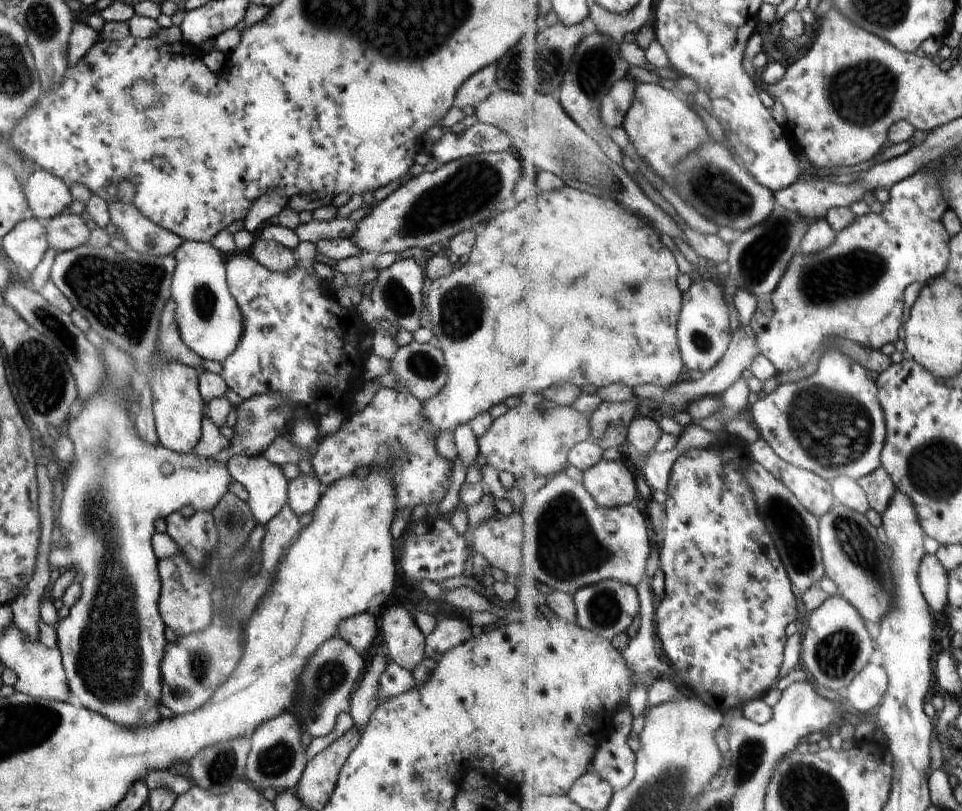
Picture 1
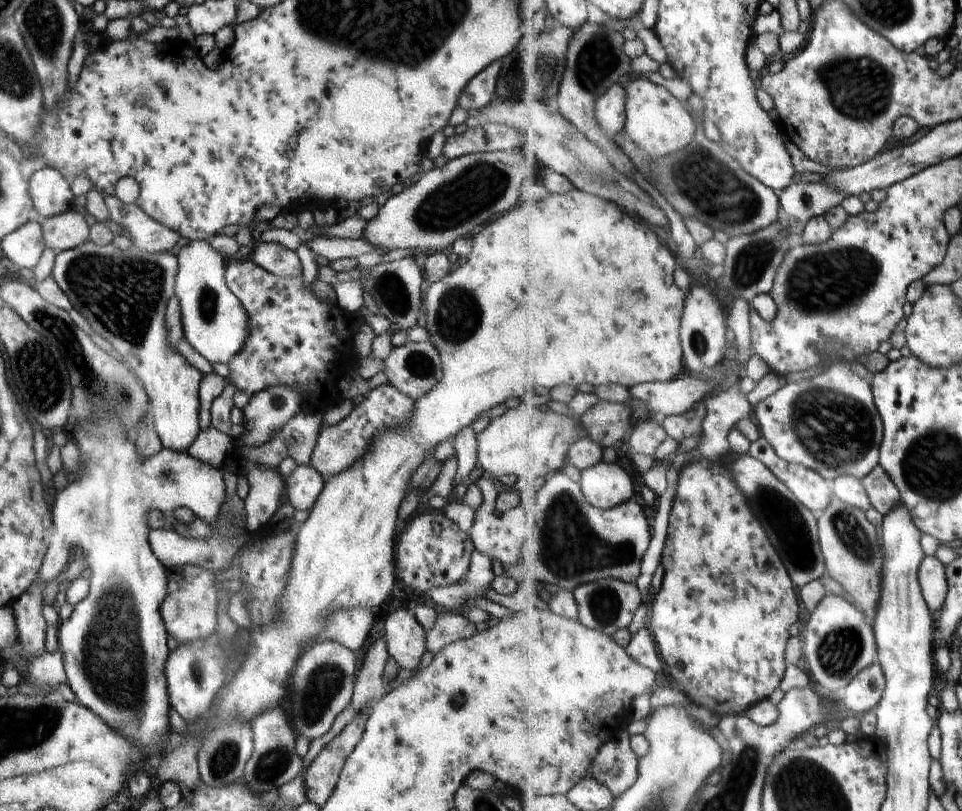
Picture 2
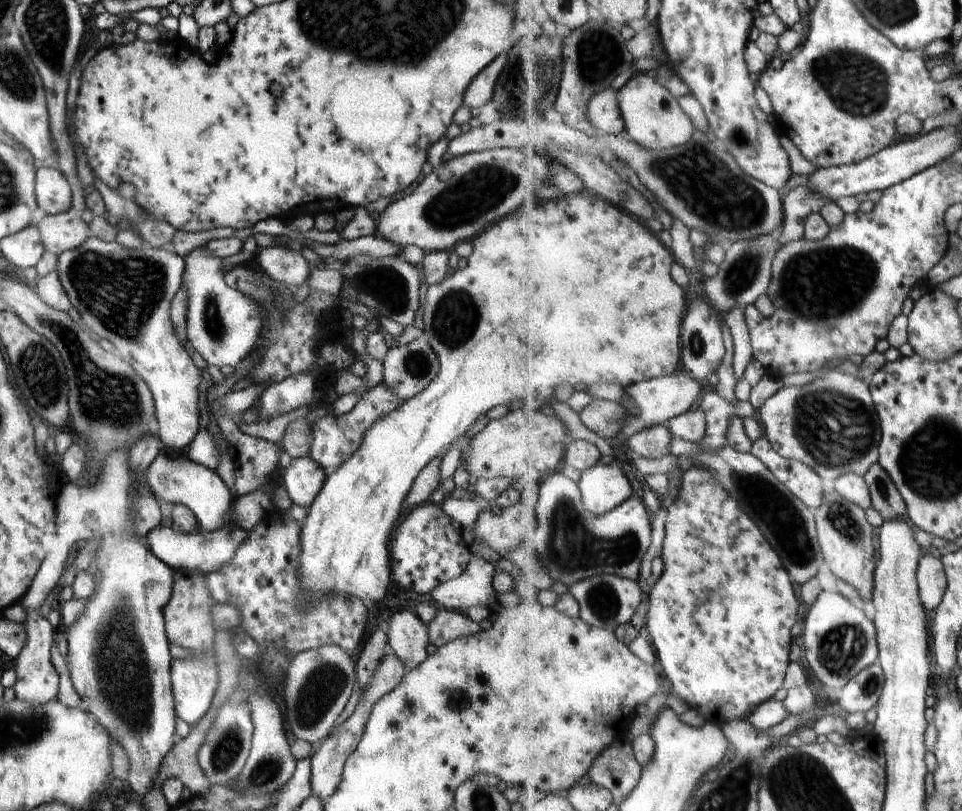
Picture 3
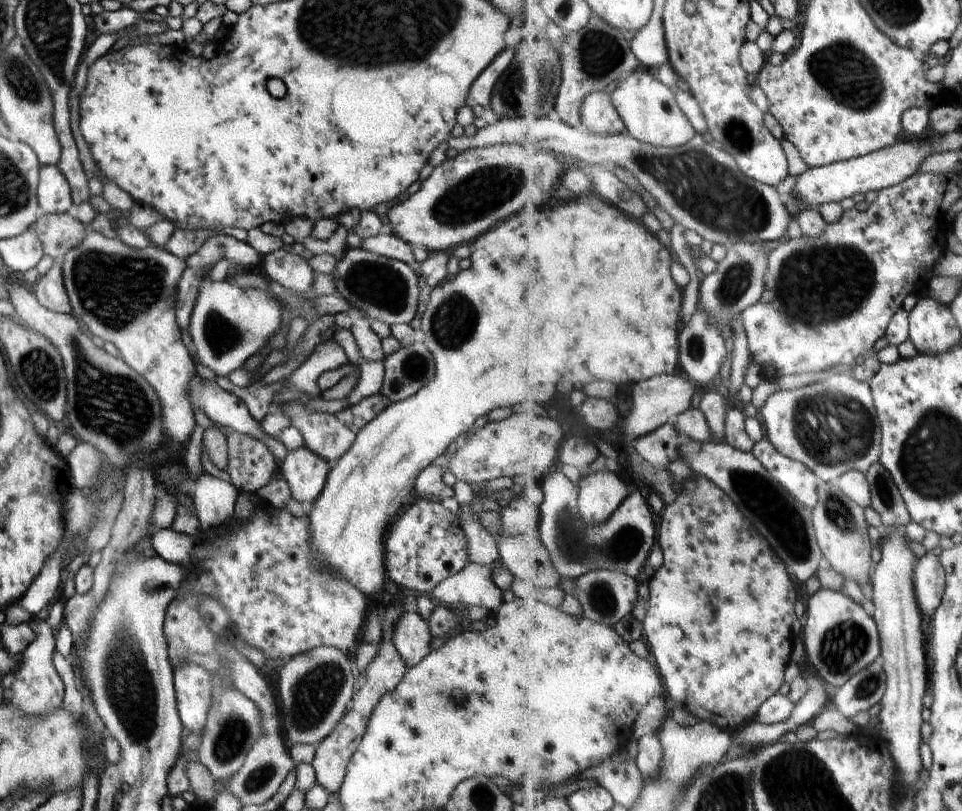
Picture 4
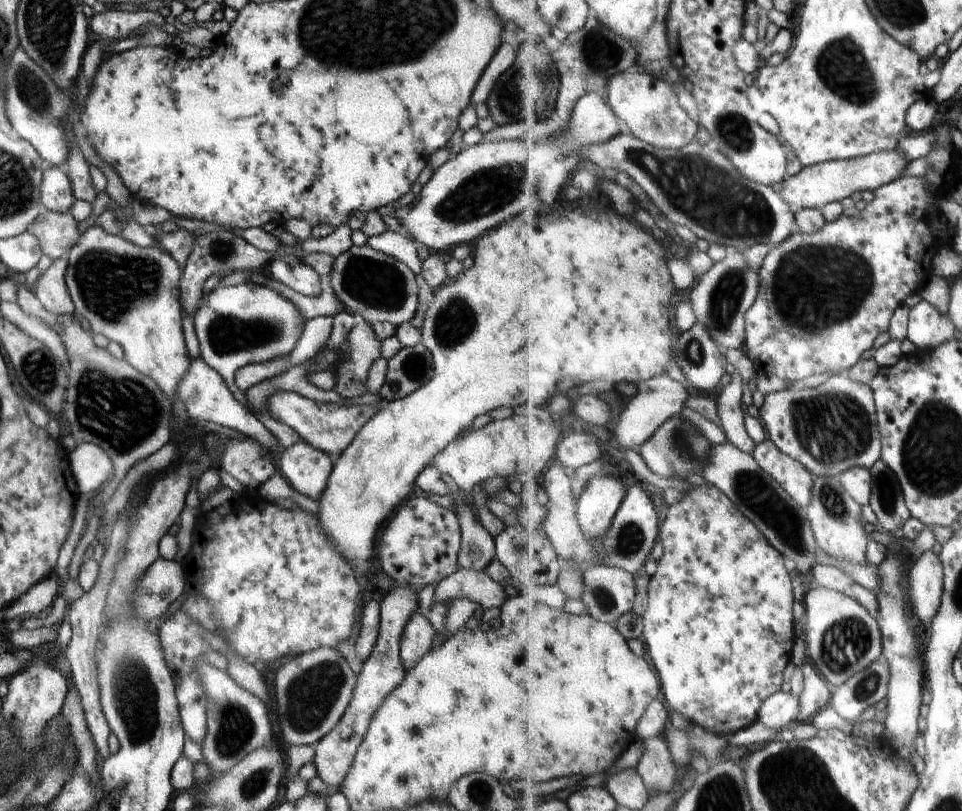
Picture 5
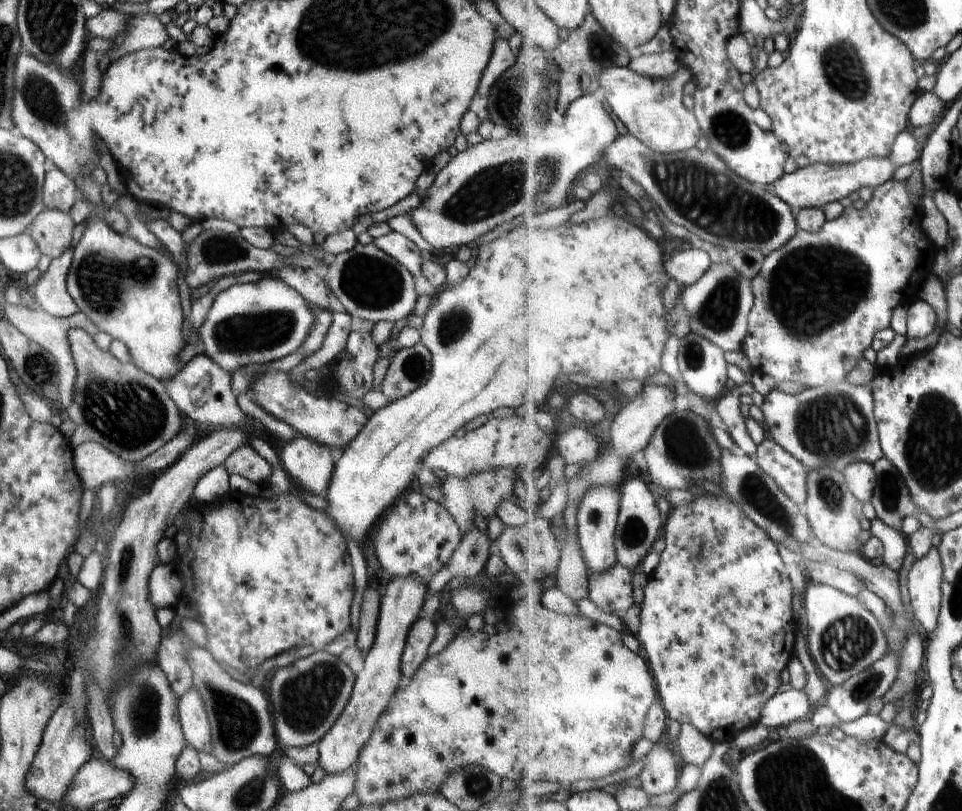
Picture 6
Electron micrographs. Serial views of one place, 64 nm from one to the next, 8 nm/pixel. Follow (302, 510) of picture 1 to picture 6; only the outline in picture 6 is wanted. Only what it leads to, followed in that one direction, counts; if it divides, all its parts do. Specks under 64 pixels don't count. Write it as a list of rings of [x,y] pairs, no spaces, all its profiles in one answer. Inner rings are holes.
[[[298,435],[284,446],[279,459],[284,472],[300,484],[304,492],[316,496],[326,493],[335,467],[330,448]]]

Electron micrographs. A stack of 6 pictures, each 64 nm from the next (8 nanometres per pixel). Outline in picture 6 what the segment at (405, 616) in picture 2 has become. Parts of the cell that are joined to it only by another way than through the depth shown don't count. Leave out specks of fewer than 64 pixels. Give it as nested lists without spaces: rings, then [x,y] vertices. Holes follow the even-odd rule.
[[[421,615],[410,626],[406,634],[404,650],[401,654],[401,670],[404,681],[413,678],[418,666],[428,656],[428,646],[432,644],[437,625],[427,617]]]

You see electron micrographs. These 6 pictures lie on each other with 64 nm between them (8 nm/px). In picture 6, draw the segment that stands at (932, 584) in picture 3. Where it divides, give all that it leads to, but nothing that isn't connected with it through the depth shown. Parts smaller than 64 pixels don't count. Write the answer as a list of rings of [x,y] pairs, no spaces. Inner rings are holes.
[[[932,546],[930,554],[918,559],[908,574],[909,594],[915,616],[932,636],[938,632],[944,585],[945,564],[941,550]]]

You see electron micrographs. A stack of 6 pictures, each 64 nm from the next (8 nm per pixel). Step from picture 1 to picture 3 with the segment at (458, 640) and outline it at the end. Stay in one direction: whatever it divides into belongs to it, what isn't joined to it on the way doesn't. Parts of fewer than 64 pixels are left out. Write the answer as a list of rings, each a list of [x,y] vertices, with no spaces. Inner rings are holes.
[[[442,606],[436,611],[434,620],[427,627],[429,643],[437,648],[455,638],[470,636],[485,629],[485,625],[472,621],[466,614]]]

